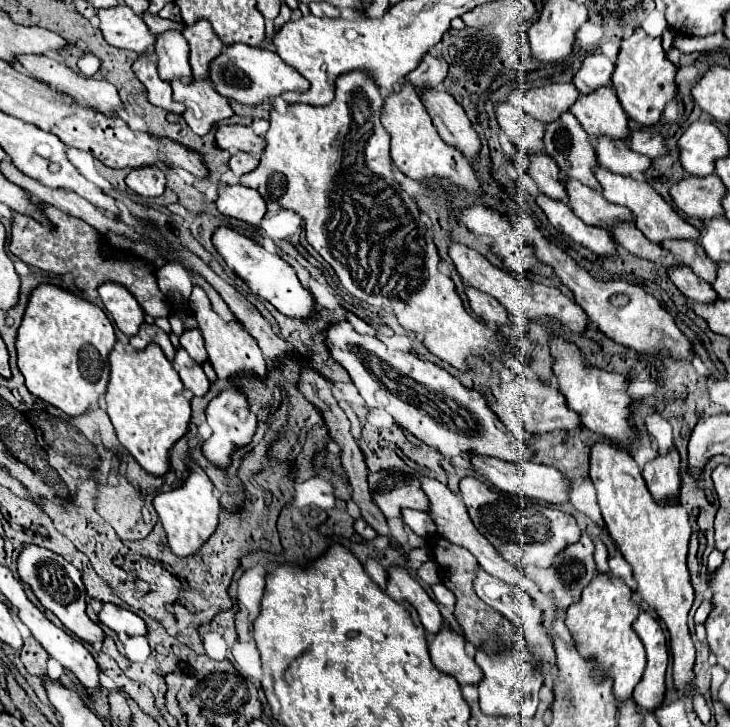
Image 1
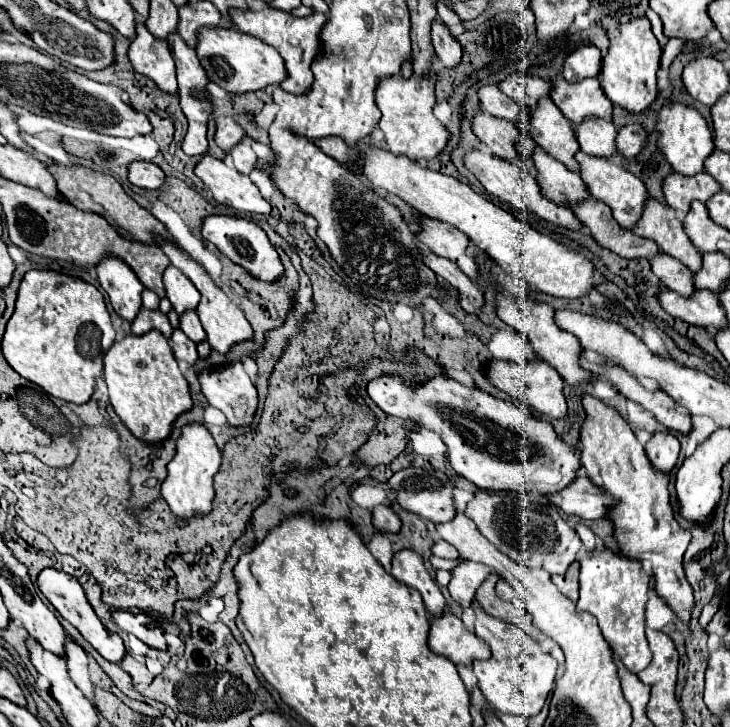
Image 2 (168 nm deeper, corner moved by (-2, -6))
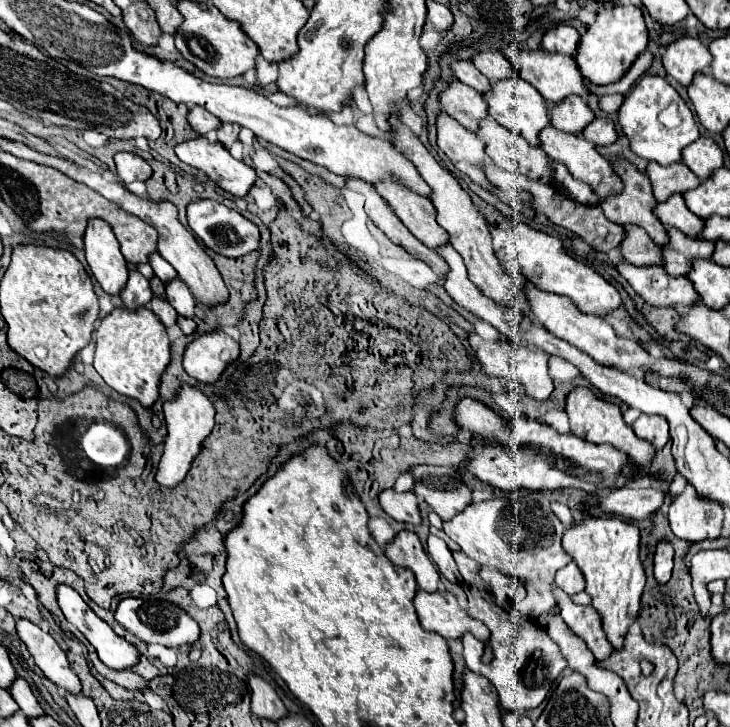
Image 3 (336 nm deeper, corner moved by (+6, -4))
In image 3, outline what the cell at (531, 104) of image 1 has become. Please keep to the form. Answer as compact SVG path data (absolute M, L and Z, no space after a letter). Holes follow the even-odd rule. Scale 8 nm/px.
M483 50L471 56L471 62L475 64L475 68L485 74L489 80L499 80L499 78L507 78L513 76L513 66L511 62L497 50Z

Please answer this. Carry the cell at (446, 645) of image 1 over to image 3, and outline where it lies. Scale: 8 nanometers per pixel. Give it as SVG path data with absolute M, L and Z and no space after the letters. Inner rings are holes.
M417 590L415 608L425 630L441 634L445 640L461 638L465 632L473 632L477 638L487 640L489 630L483 622L471 618L451 592L425 592Z

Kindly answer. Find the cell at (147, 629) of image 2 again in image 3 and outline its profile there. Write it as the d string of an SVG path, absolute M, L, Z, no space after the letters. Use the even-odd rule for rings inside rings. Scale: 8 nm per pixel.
M123 598L117 606L115 612L115 620L127 628L129 632L133 632L137 638L145 640L147 644L163 644L169 648L179 648L183 644L193 644L199 640L199 624L177 604L169 602L169 600L161 600L161 598L153 598L153 600L143 600L143 598Z

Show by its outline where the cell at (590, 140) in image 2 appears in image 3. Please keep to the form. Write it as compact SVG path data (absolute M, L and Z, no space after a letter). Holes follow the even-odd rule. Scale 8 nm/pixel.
M567 96L557 104L549 106L549 120L555 128L571 134L579 134L587 122L593 122L595 114L593 110L585 104L581 96Z

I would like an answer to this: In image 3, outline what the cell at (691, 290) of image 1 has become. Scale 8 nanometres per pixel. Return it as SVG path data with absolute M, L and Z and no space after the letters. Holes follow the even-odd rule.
M625 224L625 238L619 244L619 252L623 258L635 266L651 266L663 264L659 258L659 246L651 242L649 234L633 224Z

